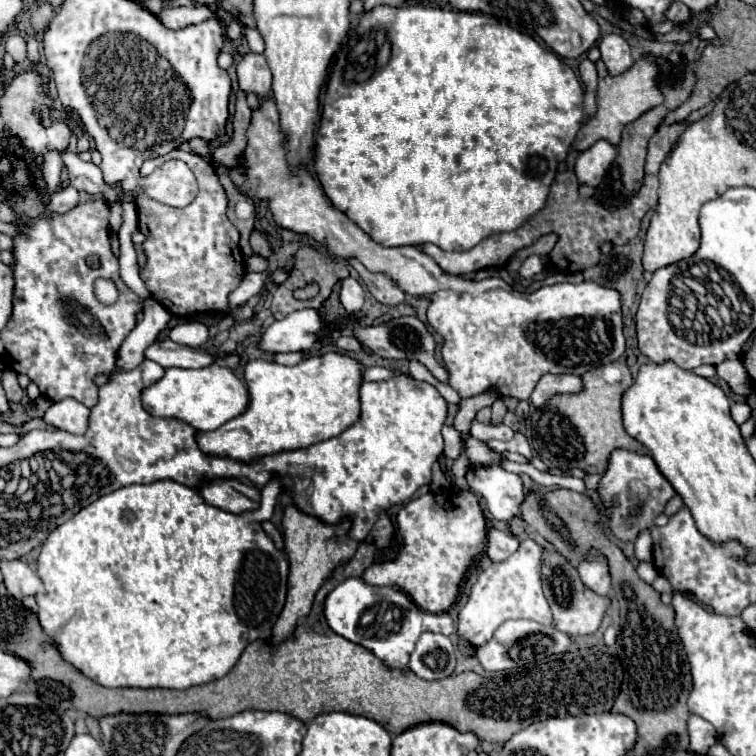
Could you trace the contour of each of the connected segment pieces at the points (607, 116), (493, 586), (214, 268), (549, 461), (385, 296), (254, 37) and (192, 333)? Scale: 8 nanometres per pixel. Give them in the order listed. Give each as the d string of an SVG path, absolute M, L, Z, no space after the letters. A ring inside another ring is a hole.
M601 59L596 61L596 69L598 69L598 91L596 91L596 113L594 117L588 117L582 125L582 129L576 135L576 141L572 143L572 149L576 151L586 151L588 147L592 147L596 141L604 139L612 145L620 143L620 135L624 125L632 123L634 119L638 119L642 113L646 113L648 109L656 107L662 103L662 95L660 89L656 87L656 75L658 75L658 67L648 63L646 59L640 59L630 71L626 71L624 75L616 75L610 77L604 63Z
M522 539L518 551L514 551L506 561L492 563L482 569L470 589L468 601L458 609L458 637L464 637L474 647L480 647L488 643L494 631L508 619L532 619L542 625L552 625L552 611L542 593L540 559L542 547L532 539Z
M176 149L164 157L148 159L140 167L140 177L148 177L158 165L170 159L182 159L196 175L200 189L196 201L182 209L168 207L164 203L148 199L142 193L136 195L134 203L138 209L138 229L146 235L146 241L142 243L146 265L140 271L140 277L150 289L152 299L164 305L172 315L186 317L202 311L226 313L226 297L238 287L244 277L244 257L238 247L240 235L226 217L228 199L216 179L210 161L192 151Z
M614 361L610 365L596 367L582 375L582 383L584 389L580 393L554 395L548 399L544 407L538 407L532 413L532 447L538 453L538 457L548 467L558 467L564 471L580 467L586 473L604 473L608 469L608 459L614 449L648 453L648 449L640 441L630 437L622 425L620 399L622 393L632 385L628 365L622 361Z
M348 259L348 263L358 271L358 275L366 281L370 293L376 297L376 301L384 305L398 305L404 301L404 291L384 273L370 273L358 259Z
M246 27L246 29L244 29L244 35L246 35L248 47L250 47L252 51L256 51L256 53L262 53L262 51L264 51L264 41L262 41L262 35L258 33L258 29Z
M198 321L180 323L170 331L170 339L188 347L202 347L208 341L208 329L204 323Z

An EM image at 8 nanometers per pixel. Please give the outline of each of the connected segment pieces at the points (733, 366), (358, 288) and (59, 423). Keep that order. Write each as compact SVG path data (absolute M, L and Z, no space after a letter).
M738 359L724 361L716 369L718 369L720 379L724 379L734 393L738 393L738 395L750 395L752 385L750 385L748 373L744 371L744 367L742 367L742 363Z
M348 277L342 281L342 293L340 293L340 299L342 299L342 305L348 313L356 313L362 309L364 305L364 289L362 285L354 279L354 277Z
M68 397L50 405L50 409L44 415L44 423L68 433L84 433L88 427L88 415L88 407Z

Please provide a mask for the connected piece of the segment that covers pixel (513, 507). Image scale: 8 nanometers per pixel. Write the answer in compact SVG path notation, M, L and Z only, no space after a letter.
M494 465L494 467L470 467L466 473L466 481L468 481L470 491L486 501L488 513L496 521L508 521L520 513L520 503L524 501L524 487L522 487L520 475L510 473L498 465Z

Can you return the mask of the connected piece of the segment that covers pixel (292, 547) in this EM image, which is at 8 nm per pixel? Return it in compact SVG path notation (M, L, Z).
M296 505L286 507L282 527L284 527L284 553L290 563L290 577L288 577L288 599L286 599L284 611L280 613L280 619L274 625L274 631L270 637L272 643L280 643L280 639L286 639L296 629L300 619L310 613L310 607L322 583L330 579L332 571L342 561L352 559L352 555L360 545L360 541L348 537L352 527L350 519L342 519L336 525L328 525L318 517L302 513Z

